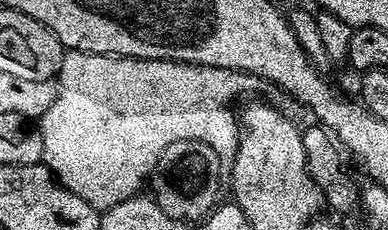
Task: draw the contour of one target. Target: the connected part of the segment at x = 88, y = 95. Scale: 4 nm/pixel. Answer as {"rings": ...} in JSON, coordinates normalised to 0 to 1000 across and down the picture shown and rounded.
{"rings":[[[175,217],[165,239],[155,283],[149,326],[149,387],[139,452],[98,522],[98,561],[108,591],[108,704],[126,722],[134,752],[152,791],[160,796],[191,852],[211,852],[222,887],[232,887],[242,909],[260,922],[294,904],[294,887],[314,887],[314,870],[353,857],[361,826],[374,822],[376,796],[389,778],[418,661],[438,643],[459,609],[510,609],[531,626],[552,657],[570,709],[595,713],[603,678],[613,661],[619,587],[624,578],[621,535],[613,526],[613,496],[598,483],[598,439],[616,409],[629,409],[637,391],[649,391],[665,374],[665,343],[652,322],[624,322],[616,304],[585,304],[582,296],[552,296],[549,287],[495,287],[487,270],[430,270],[415,252],[304,252],[284,235],[235,235],[209,217]]]}

